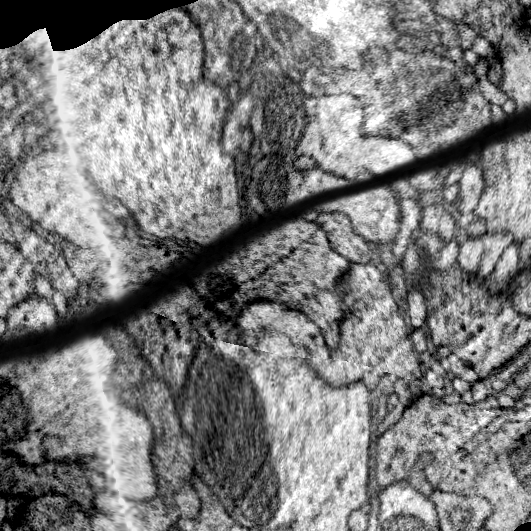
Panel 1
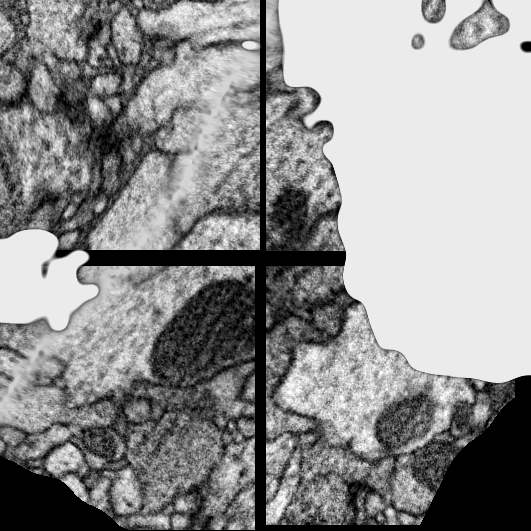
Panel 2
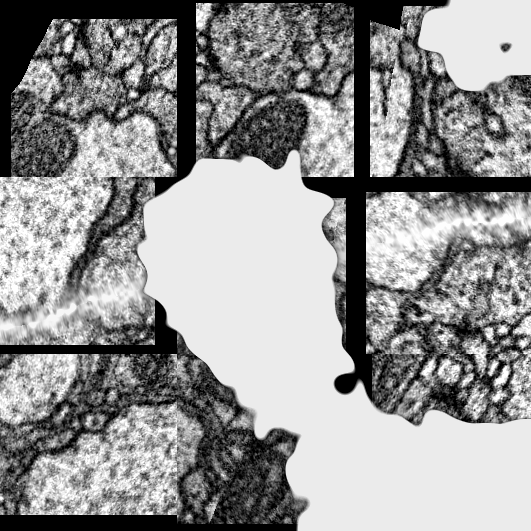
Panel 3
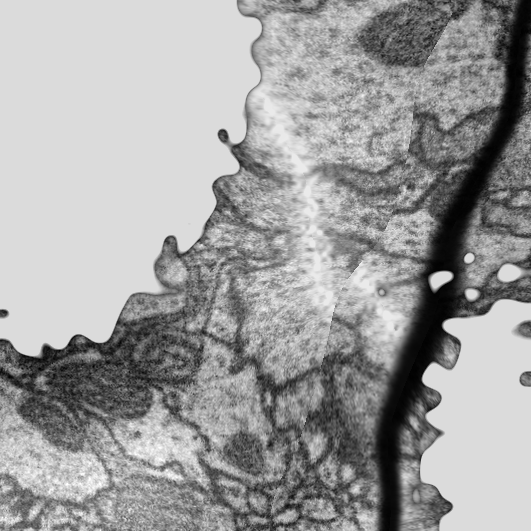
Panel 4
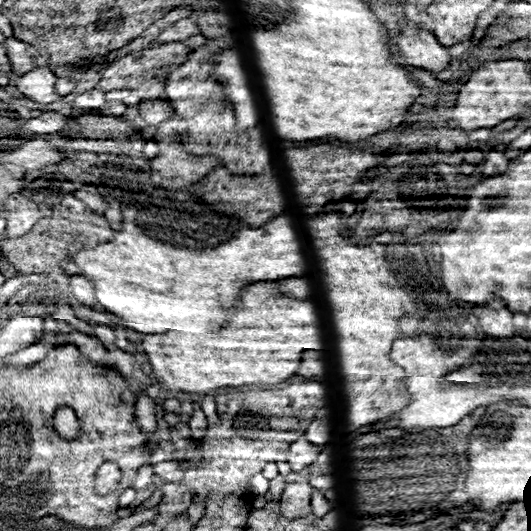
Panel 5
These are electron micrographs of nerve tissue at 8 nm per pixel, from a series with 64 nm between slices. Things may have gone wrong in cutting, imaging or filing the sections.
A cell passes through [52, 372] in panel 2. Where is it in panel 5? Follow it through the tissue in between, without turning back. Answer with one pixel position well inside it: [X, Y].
[82, 288]

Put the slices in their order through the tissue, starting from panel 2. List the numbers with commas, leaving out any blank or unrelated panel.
2, 1, 4, 3, 5

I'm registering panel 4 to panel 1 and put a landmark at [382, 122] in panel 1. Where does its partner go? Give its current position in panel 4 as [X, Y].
[167, 480]

